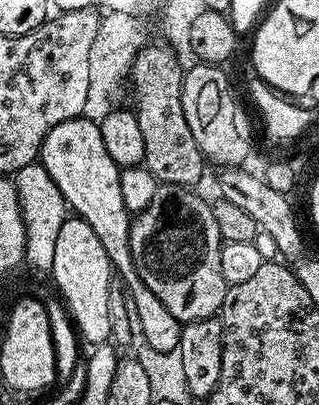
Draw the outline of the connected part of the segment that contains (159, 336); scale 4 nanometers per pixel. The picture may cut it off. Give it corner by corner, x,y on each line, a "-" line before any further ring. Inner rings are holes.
80,117
64,120
64,124
56,124
56,128
44,136
40,165
60,188
67,207
77,217
83,218
92,227
92,232
96,232
100,244
104,244
104,252
108,252
111,267
131,290
132,297
136,300
146,346
158,354
173,355
180,344
183,323
178,322
176,316
164,308
164,304
160,304
156,292
144,284
134,268
130,247
132,215
124,204
124,192
120,192
122,170
114,163
112,156
108,156
108,148
104,148
104,136
100,136
98,122

